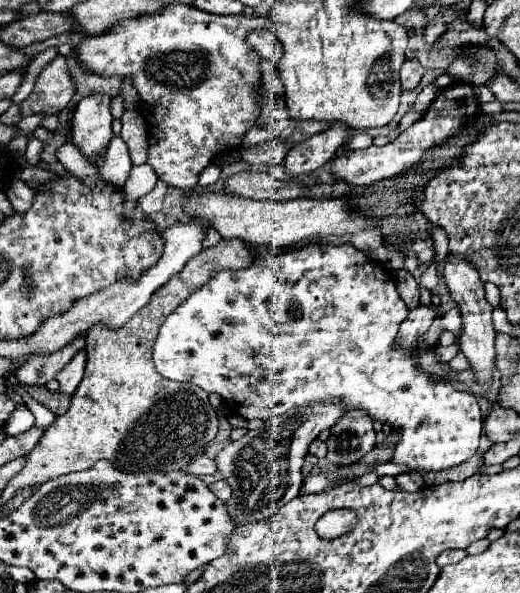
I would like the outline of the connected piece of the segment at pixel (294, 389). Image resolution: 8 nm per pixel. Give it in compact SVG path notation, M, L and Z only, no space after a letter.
M350 243L344 245L308 245L302 249L287 250L286 253L271 253L266 257L256 259L254 265L248 269L226 269L218 271L208 283L204 283L200 289L196 289L182 305L178 305L162 323L158 339L154 343L154 365L158 373L166 379L172 381L188 381L198 387L202 387L206 393L218 393L224 401L232 403L238 407L238 413L244 419L262 419L268 421L276 415L286 413L292 407L304 407L310 401L330 401L330 399L342 399L348 409L364 409L372 421L382 421L382 423L392 423L394 427L402 427L400 441L396 443L396 451L392 457L392 463L404 465L410 469L410 473L426 475L426 473L436 473L436 471L446 471L450 467L456 467L464 461L468 461L476 451L478 451L478 441L482 433L482 413L476 397L472 393L464 393L454 389L448 381L444 379L430 379L422 373L416 371L416 363L412 355L406 355L398 349L394 349L394 337L398 335L398 325L406 319L408 307L400 299L396 285L392 281L392 275L380 267L374 265L360 249L356 249Z

